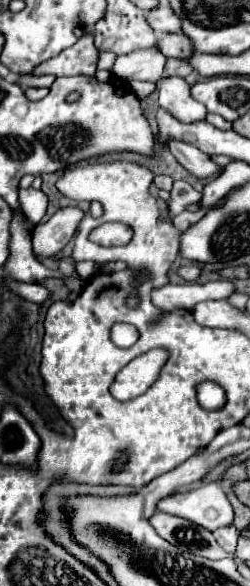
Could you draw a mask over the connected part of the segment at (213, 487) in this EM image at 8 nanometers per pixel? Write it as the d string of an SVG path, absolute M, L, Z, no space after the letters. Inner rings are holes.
M214 481L194 491L174 493L170 497L164 497L158 503L158 511L184 517L210 531L224 525L232 525L232 519L234 519L232 505L220 481Z

